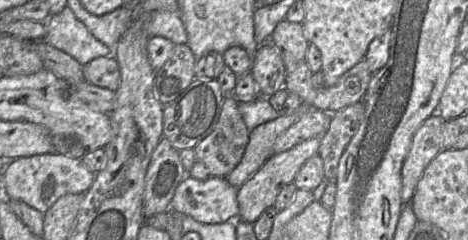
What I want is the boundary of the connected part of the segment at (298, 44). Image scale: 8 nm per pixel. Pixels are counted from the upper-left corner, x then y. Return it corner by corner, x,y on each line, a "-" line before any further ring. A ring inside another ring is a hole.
286,19
277,24
269,42
278,49
287,72
305,59
309,46
304,36
303,25

